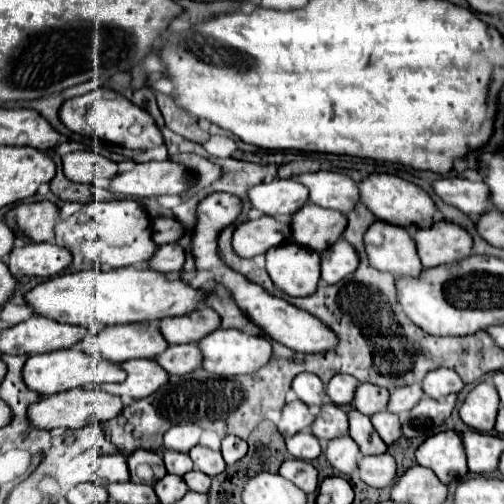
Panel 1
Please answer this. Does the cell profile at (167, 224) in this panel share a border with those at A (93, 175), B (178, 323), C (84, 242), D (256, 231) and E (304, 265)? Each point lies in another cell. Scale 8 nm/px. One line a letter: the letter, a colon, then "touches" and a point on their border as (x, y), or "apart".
A: apart
B: apart
C: touches (151, 233)
D: apart
E: apart

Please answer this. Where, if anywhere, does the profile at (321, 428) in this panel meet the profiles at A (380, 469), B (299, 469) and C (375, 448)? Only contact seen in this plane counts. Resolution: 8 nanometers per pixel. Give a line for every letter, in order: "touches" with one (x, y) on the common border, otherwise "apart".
A: apart
B: apart
C: touches (348, 423)

